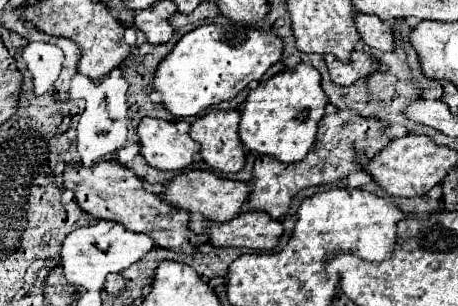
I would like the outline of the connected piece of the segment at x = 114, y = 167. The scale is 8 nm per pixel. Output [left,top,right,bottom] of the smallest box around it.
[64,161,208,253]

